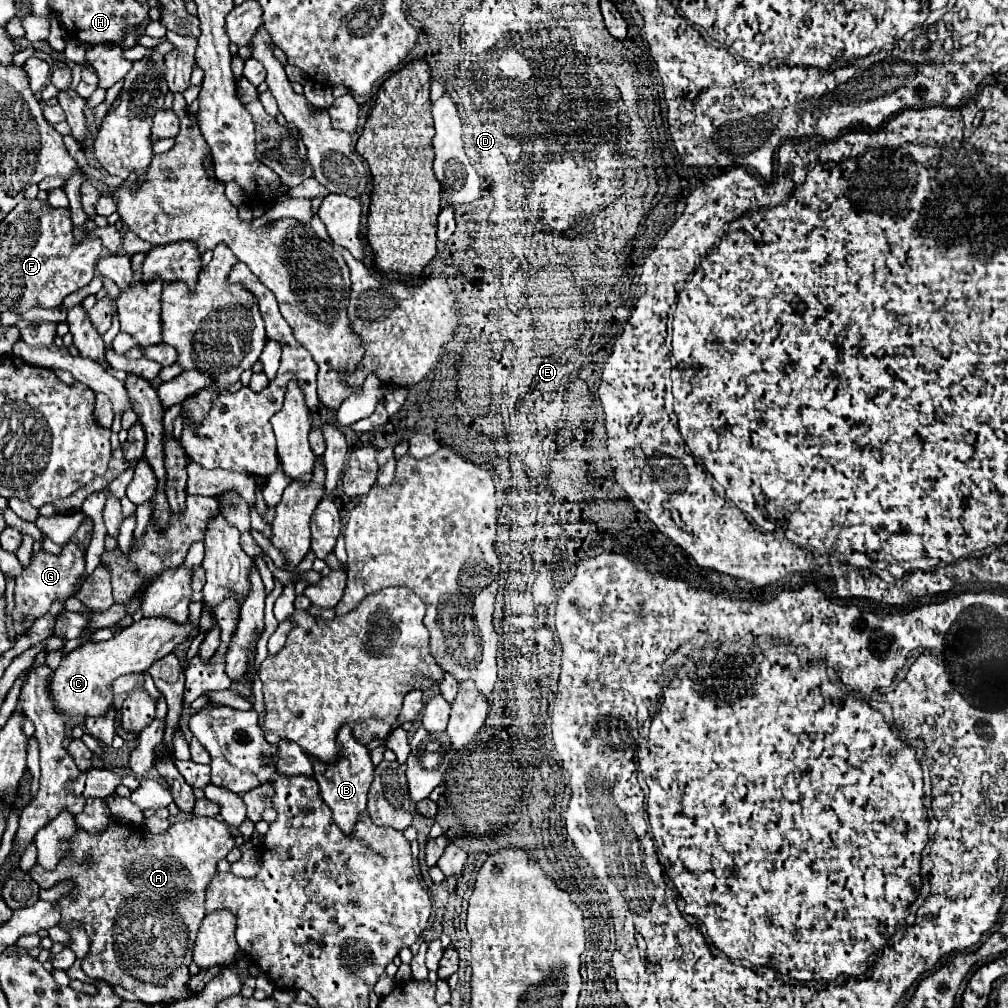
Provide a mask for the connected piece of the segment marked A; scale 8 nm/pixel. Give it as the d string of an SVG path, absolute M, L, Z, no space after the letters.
M193 817L187 821L173 823L163 835L151 835L141 827L141 833L133 833L133 827L127 823L111 823L105 833L89 835L83 829L77 831L71 841L73 863L67 865L61 861L55 871L45 871L35 865L29 875L43 889L53 887L61 879L73 879L75 891L71 897L61 899L61 927L73 927L81 923L87 929L91 951L83 959L83 971L89 977L99 977L109 983L117 983L127 991L133 991L143 1003L159 1001L179 1001L191 997L185 989L189 979L189 963L193 959L193 943L199 931L199 925L205 917L205 889L213 875L217 873L217 861L225 859L227 853L235 847L229 827L213 817Z

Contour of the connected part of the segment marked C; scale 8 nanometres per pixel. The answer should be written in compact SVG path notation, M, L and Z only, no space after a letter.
M141 619L129 627L125 627L121 633L115 633L109 641L85 641L79 647L75 647L71 653L61 657L59 667L49 677L49 693L57 707L57 711L77 717L77 715L103 715L107 707L113 703L113 681L127 673L147 671L149 665L165 655L169 655L177 643L181 643L193 627L189 625L177 625L169 619Z

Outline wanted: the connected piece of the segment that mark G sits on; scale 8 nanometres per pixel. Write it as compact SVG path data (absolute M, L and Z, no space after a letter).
M65 543L61 555L51 555L47 551L33 553L29 569L23 569L23 573L15 585L15 603L17 605L15 605L13 619L15 619L17 635L21 635L25 631L25 627L21 625L23 613L29 613L35 619L39 619L43 613L49 611L49 607L55 599L65 601L67 597L75 595L75 585L77 585L77 579L83 571L85 571L85 551L79 549L75 543Z

